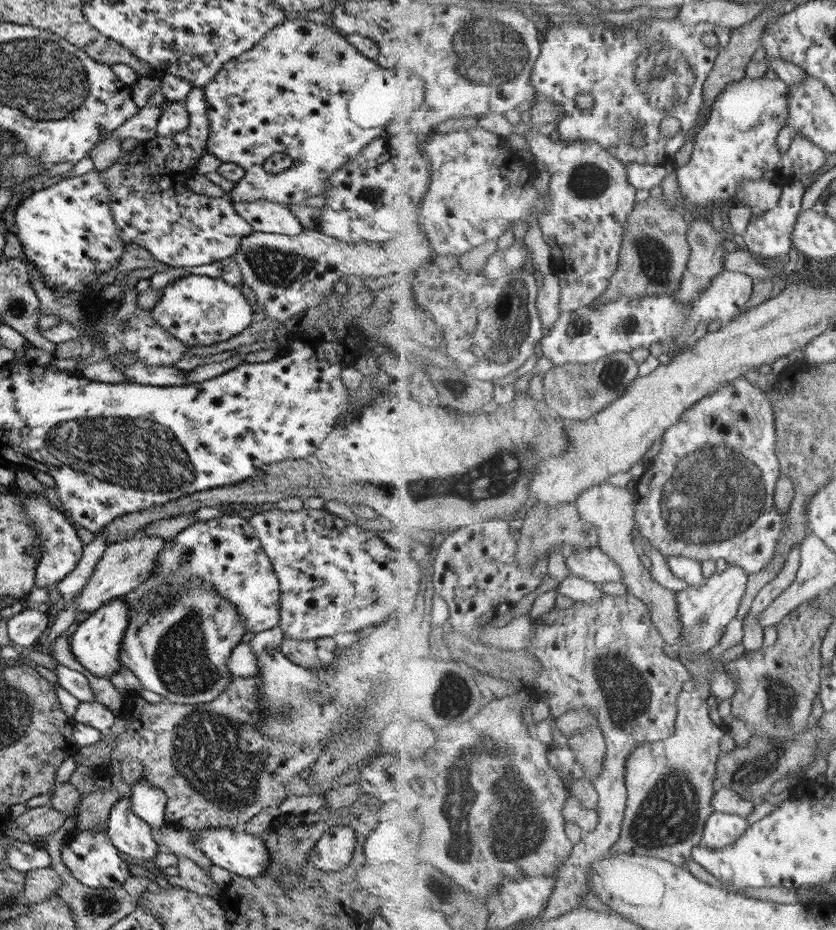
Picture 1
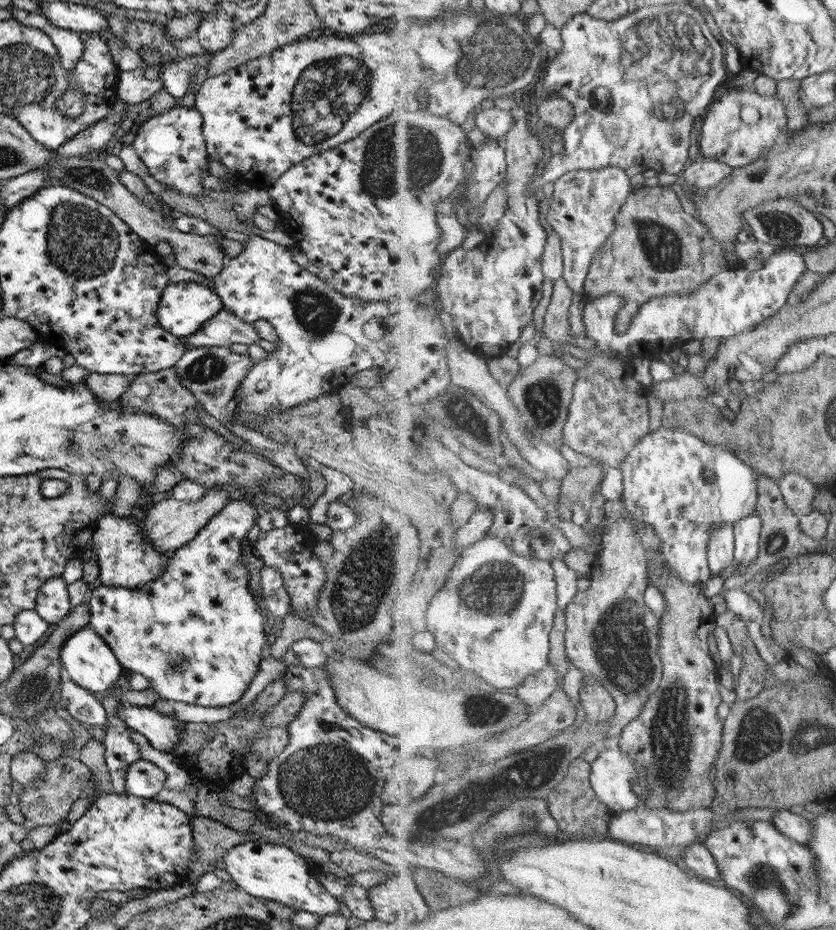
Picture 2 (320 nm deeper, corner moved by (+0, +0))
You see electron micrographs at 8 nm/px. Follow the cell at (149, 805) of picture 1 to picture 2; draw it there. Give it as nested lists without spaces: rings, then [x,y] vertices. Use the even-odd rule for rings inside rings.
[[[139,758],[125,769],[124,789],[131,796],[151,799],[161,791],[165,778],[159,767]]]

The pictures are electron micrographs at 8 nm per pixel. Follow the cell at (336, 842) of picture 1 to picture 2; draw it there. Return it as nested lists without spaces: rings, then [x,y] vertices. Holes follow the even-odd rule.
[[[260,840],[245,841],[225,852],[222,865],[223,876],[249,896],[274,900],[283,906],[313,914],[339,913],[339,899],[327,893],[304,859],[290,848],[265,844]]]

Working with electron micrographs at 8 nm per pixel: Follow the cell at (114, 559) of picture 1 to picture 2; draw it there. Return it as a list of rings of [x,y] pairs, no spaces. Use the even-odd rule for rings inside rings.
[[[205,487],[198,501],[163,499],[145,512],[145,518],[141,520],[142,535],[158,551],[173,552],[189,542],[208,523],[208,520],[225,506],[228,499],[227,491],[211,487]]]

